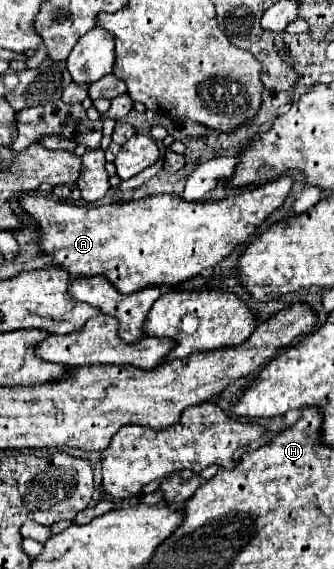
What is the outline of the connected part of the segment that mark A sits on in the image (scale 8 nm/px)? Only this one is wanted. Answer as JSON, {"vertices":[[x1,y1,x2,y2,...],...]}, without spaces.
{"vertices":[[283,176,273,182,243,190,241,194,217,200,217,202,187,202,175,194,155,194,133,202,113,202,107,206,75,206,71,202,61,202,47,198,43,194,23,196,21,206,39,222,43,232,41,250,55,258,55,262,65,268,73,278,79,276,105,276,121,294,131,294,145,286,177,286,183,284,207,268,217,266,225,260,235,246,249,240,255,230,279,210,293,188,293,178]]}

